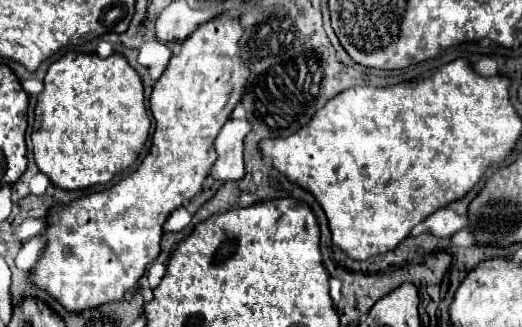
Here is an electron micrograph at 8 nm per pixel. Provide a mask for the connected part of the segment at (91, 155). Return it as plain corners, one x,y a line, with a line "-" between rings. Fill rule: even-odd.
82,52
64,54
46,72
44,90
38,96
34,116
34,160
40,172
44,172
54,186
64,190
82,190
94,184
110,182
118,172
134,164
150,132
150,118
144,104
142,78
122,54
112,54
108,58

